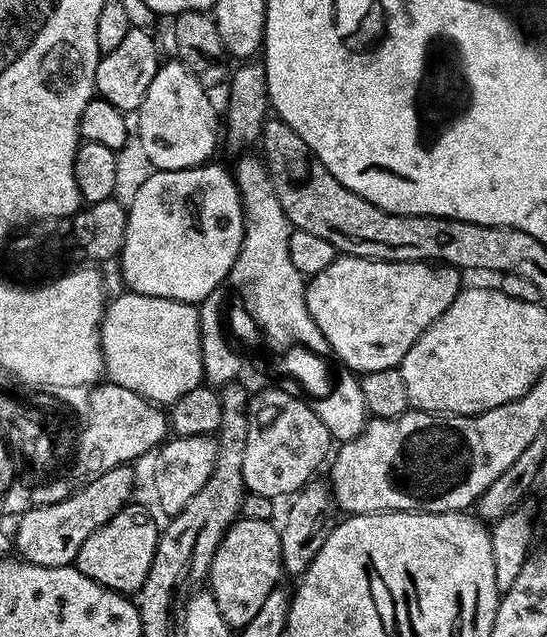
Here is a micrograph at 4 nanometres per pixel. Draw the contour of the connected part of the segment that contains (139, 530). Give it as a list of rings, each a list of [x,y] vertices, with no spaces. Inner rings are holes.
[[[128,504],[115,517],[108,519],[104,527],[92,531],[92,535],[84,539],[74,565],[84,575],[88,575],[88,579],[112,591],[127,595],[137,594],[144,579],[148,579],[148,571],[156,555],[159,532],[160,525],[154,522],[153,515],[144,506]]]

